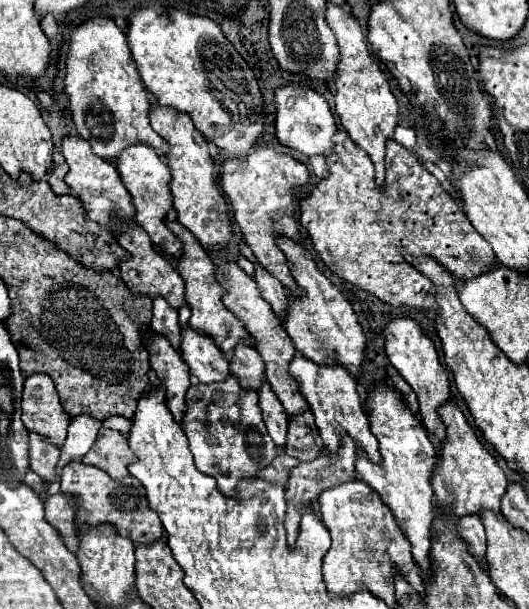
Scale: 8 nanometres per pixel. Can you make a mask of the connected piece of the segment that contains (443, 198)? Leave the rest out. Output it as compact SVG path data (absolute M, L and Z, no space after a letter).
M387 139L385 185L391 183L393 185L391 189L395 189L389 193L383 193L383 185L379 187L375 183L373 163L361 147L353 147L353 149L337 147L337 151L327 155L325 161L327 161L329 175L325 179L321 179L317 185L313 185L311 193L305 195L299 203L301 225L309 231L313 247L319 253L319 257L323 259L323 263L333 273L337 273L341 279L373 293L381 301L389 303L389 299L391 299L393 307L423 309L423 307L431 307L429 303L433 303L431 295L427 295L427 293L411 293L411 289L403 289L403 287L399 291L393 291L391 295L389 295L389 291L383 291L383 287L389 287L389 275L383 275L383 273L387 273L387 269L383 269L383 265L387 267L391 263L393 265L399 263L399 255L403 255L403 251L407 251L409 255L431 255L439 263L443 263L443 267L449 273L453 273L461 279L481 275L491 265L495 265L495 253L493 253L491 245L475 231L475 227L467 219L461 199L455 199L449 191L445 191L443 185L439 183L439 179L433 177L423 167L423 163L419 163L419 159L407 147L399 145L395 139Z

